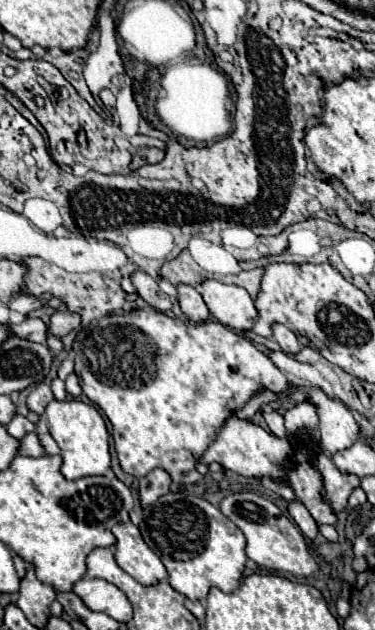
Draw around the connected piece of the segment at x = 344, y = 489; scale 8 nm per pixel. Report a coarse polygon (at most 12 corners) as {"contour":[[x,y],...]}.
{"contour":[[317,459],[325,497],[333,511],[347,507],[359,477],[341,473],[331,459]]}

